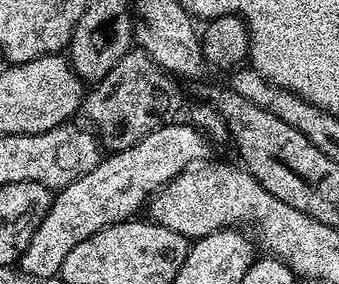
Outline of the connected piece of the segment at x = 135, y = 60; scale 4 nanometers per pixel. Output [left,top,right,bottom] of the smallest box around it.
[81,48,179,152]

